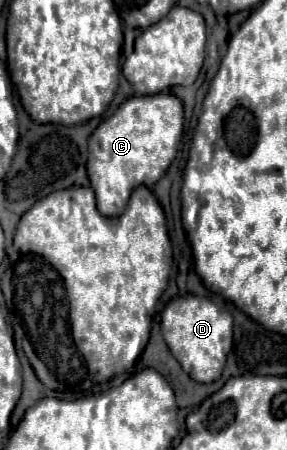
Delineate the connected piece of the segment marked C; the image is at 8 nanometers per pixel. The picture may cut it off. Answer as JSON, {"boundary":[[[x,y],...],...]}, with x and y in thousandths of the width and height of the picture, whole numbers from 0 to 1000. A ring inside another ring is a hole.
{"boundary":[[[596,204],[533,213],[463,213],[408,249],[352,271],[310,307],[303,391],[338,436],[338,467],[359,480],[415,480],[436,467],[449,431],[477,413],[526,418],[617,347],[624,302],[638,293],[638,231]]]}

